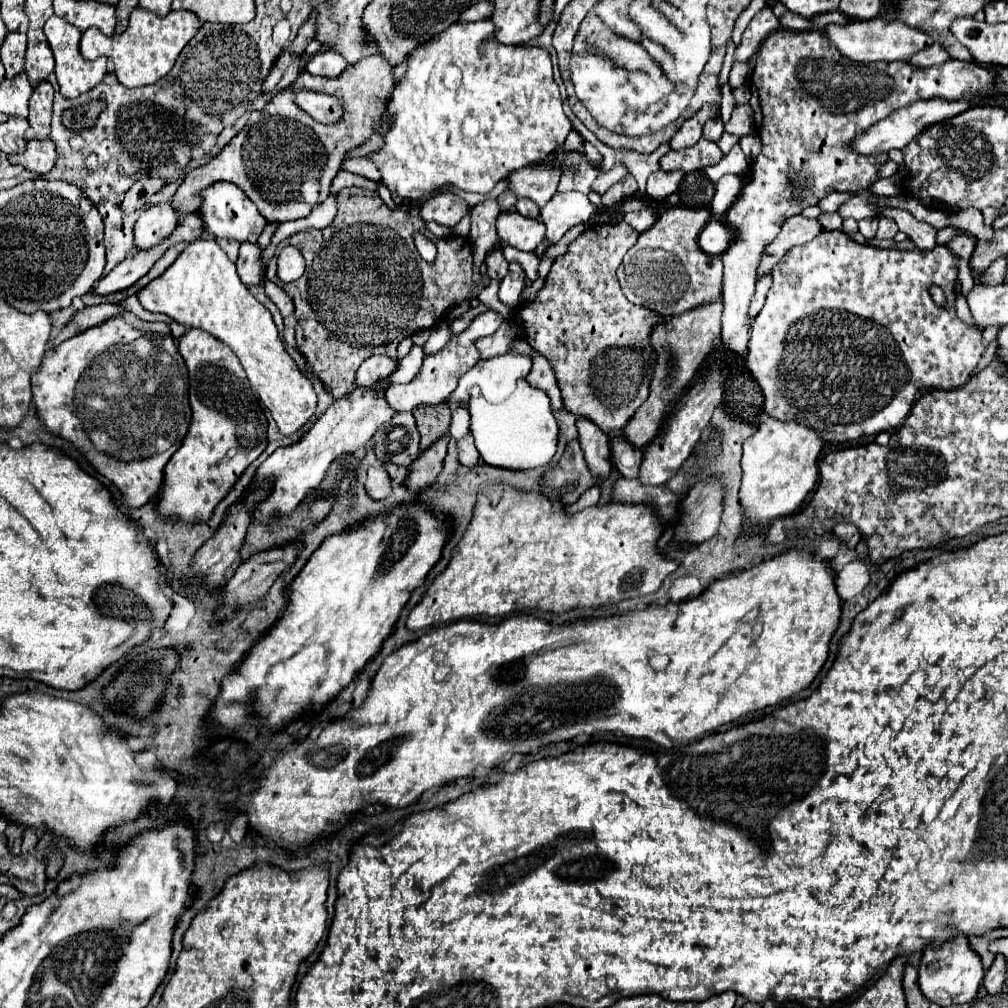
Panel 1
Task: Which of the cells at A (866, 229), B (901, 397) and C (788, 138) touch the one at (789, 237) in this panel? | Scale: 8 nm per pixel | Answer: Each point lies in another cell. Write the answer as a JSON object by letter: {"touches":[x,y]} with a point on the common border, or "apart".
{"A":"apart","B":{"touches":[792,247]},"C":{"touches":[772,241]}}

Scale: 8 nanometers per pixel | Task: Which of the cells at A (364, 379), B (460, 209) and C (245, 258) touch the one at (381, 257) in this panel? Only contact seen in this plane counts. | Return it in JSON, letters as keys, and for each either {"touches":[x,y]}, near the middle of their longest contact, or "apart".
{"A":{"touches":[367,358]},"B":{"touches":[421,218]},"C":{"touches":[265,272]}}

